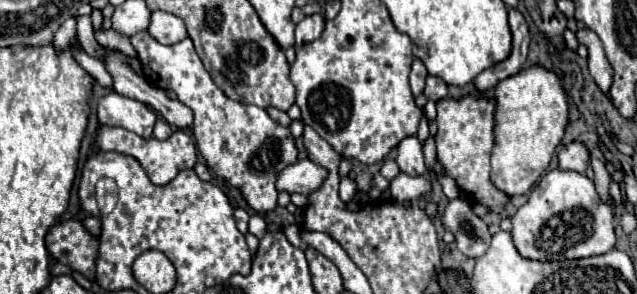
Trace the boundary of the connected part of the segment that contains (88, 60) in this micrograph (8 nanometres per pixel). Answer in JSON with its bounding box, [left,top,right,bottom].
[76,49,112,89]

